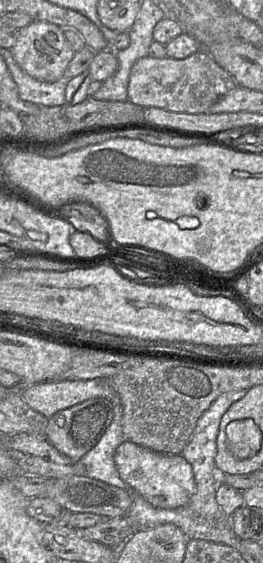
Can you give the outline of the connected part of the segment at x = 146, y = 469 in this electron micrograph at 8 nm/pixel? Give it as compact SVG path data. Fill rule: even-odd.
M126 440L115 450L114 462L120 478L154 507L184 507L195 492L192 467L181 455L154 452Z

